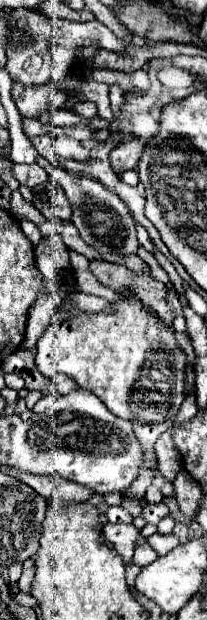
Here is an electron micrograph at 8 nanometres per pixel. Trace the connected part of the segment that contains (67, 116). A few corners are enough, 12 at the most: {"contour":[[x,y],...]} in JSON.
{"contour":[[70,109],[58,111],[52,117],[52,125],[78,123],[82,117],[74,115]]}

